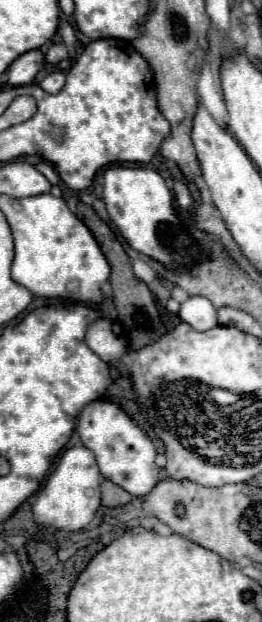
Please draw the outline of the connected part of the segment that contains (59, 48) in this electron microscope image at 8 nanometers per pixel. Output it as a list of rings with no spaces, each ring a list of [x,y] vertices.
[[[63,42],[53,44],[53,46],[47,50],[47,54],[45,54],[45,60],[47,60],[49,64],[59,64],[59,62],[65,60],[65,58],[67,58],[67,46],[65,46]]]

